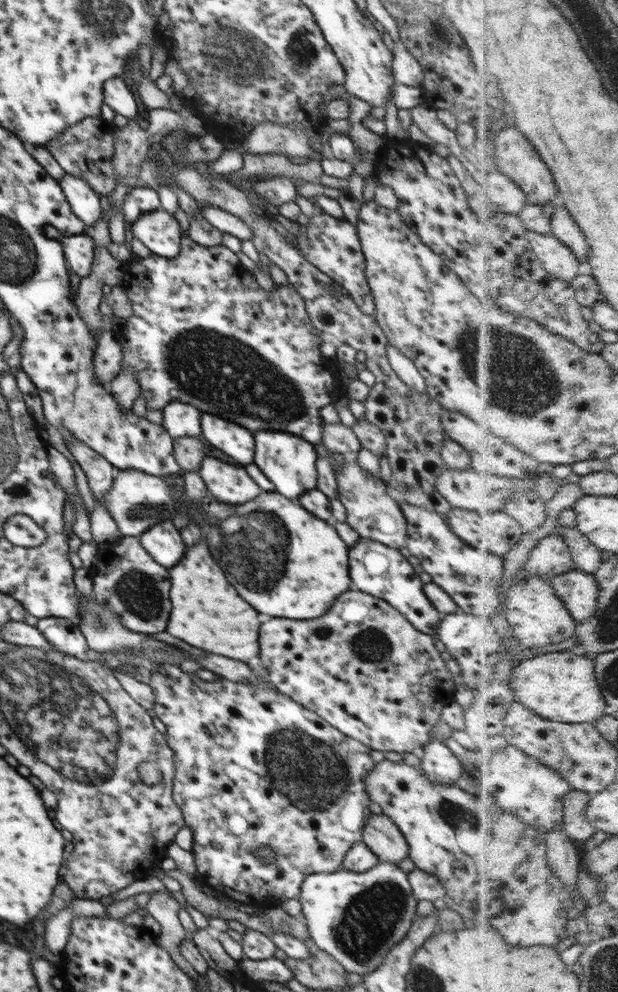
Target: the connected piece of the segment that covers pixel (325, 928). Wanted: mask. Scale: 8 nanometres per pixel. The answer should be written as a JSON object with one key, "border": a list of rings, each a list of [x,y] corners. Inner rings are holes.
{"border":[[[379,861],[366,872],[352,872],[340,868],[334,872],[307,874],[298,896],[301,902],[300,918],[306,922],[309,936],[318,950],[330,954],[348,972],[361,976],[374,972],[389,954],[391,948],[400,942],[409,931],[416,917],[418,900],[413,895],[411,884],[404,872],[396,863]]]}

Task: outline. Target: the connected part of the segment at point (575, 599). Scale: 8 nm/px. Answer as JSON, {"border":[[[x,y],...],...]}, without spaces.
{"border":[[[576,568],[555,576],[550,583],[557,588],[558,594],[579,623],[597,614],[602,592],[597,572],[589,573]]]}

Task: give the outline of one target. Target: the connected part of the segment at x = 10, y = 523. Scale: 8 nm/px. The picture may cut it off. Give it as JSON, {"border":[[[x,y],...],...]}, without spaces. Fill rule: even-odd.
{"border":[[[23,515],[11,516],[3,526],[4,536],[16,546],[24,548],[38,547],[47,537],[45,530],[30,517]]]}

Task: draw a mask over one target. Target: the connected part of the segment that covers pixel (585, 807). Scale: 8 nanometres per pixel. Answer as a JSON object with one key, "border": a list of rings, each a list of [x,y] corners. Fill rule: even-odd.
{"border":[[[574,789],[565,798],[565,830],[575,840],[594,838],[597,828],[589,821],[589,804],[593,795]]]}

